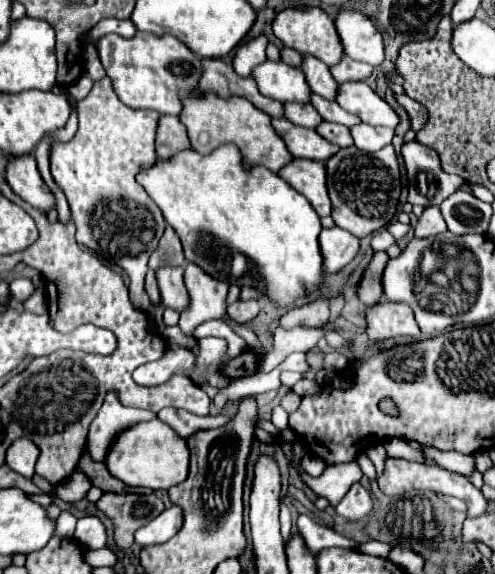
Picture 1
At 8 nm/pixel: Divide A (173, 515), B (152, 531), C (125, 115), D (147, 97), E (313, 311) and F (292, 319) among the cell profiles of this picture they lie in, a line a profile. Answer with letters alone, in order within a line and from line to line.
A B
C
D
E F

